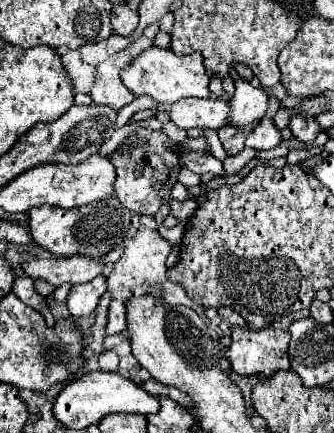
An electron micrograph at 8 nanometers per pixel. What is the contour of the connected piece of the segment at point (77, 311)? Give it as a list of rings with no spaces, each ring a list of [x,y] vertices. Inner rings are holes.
[[[103,275],[91,279],[89,283],[81,283],[81,285],[73,285],[71,293],[69,293],[69,313],[73,317],[87,317],[95,311],[101,295],[107,291],[107,281]]]

